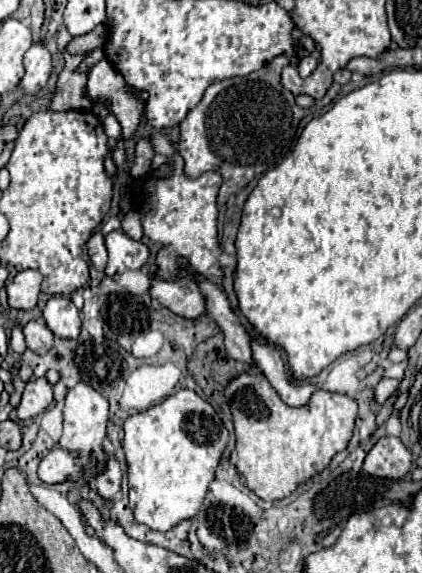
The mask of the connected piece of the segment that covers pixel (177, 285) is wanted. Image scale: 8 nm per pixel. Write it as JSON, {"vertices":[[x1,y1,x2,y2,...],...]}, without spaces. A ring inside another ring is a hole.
{"vertices":[[149,260,149,278,151,278,149,288,151,298,159,300,171,312,185,318,199,318,205,312,205,302,195,280,187,276,175,280,161,280,157,276,155,260]]}

